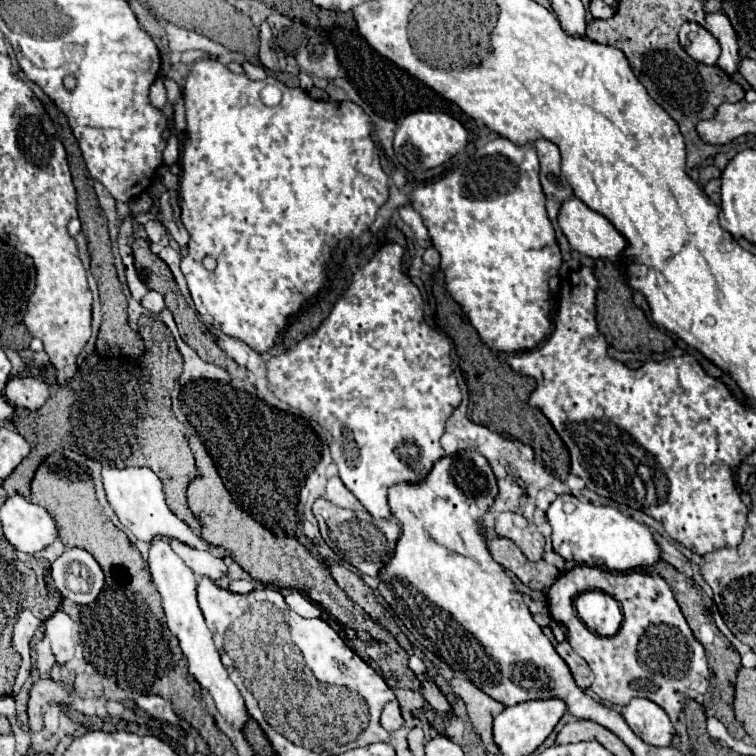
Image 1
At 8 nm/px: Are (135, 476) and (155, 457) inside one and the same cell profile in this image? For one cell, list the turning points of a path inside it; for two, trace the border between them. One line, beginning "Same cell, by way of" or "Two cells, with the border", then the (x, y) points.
Two cells, with the border (102, 465), (109, 465), (115, 468), (128, 468), (129, 466), (151, 468), (161, 479), (167, 506), (193, 532)

